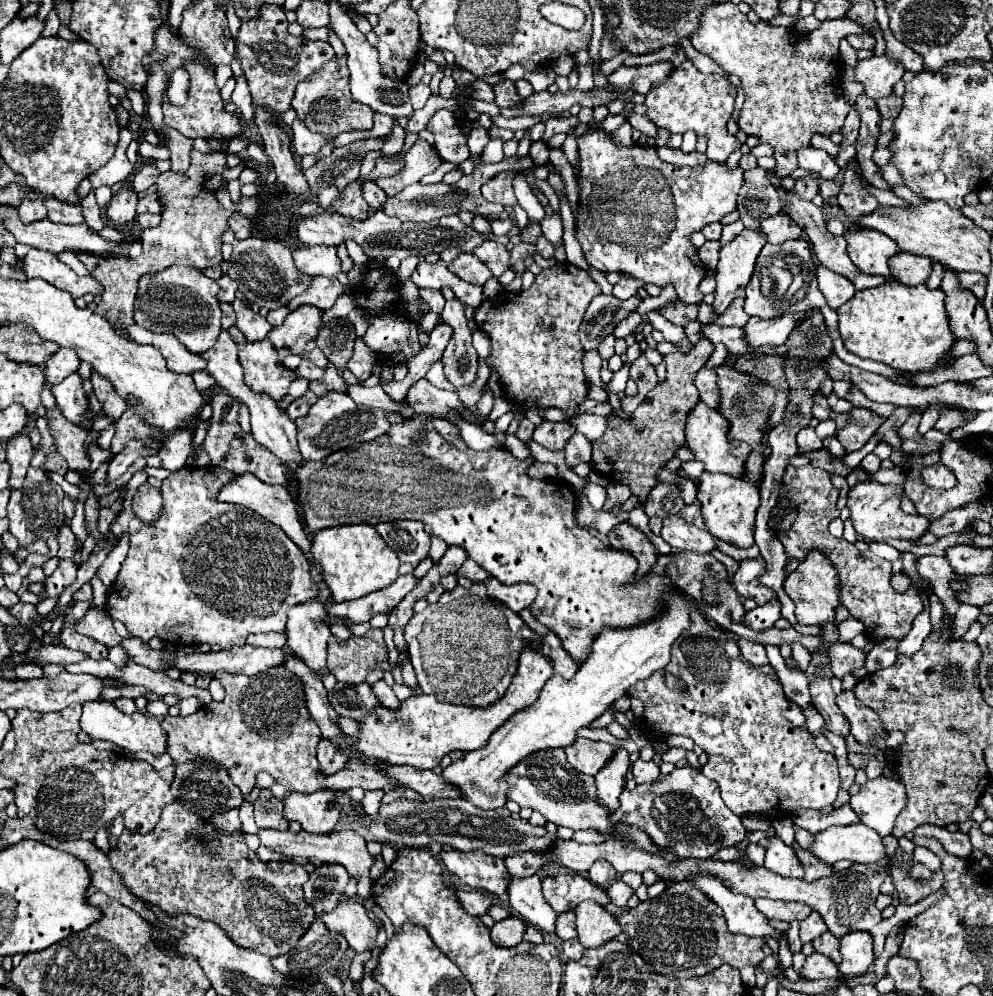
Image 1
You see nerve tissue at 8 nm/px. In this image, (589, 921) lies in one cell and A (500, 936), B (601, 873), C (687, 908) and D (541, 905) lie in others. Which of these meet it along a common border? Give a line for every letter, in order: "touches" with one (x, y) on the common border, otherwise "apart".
A: apart
B: apart
C: touches (618, 924)
D: apart

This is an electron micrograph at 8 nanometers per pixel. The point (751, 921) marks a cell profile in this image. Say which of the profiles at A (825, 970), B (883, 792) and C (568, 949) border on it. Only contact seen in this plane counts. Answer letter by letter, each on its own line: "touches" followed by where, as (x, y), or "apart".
A: apart
B: apart
C: apart

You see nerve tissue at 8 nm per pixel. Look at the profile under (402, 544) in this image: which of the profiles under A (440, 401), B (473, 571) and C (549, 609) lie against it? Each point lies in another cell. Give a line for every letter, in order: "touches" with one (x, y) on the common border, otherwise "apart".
A: apart
B: apart
C: touches (423, 525)

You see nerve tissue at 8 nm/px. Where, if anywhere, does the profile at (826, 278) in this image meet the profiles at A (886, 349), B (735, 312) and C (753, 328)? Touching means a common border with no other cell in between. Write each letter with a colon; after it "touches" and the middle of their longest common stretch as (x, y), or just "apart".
A: touches (847, 300)
B: apart
C: apart

